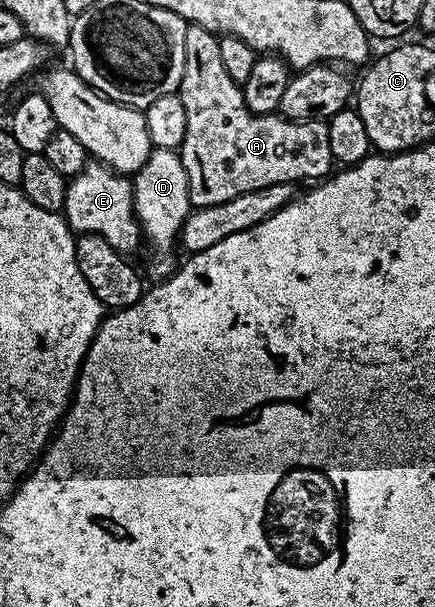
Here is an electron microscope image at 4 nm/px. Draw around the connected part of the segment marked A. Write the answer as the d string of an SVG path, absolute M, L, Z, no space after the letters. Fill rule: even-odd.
M195 23L184 33L184 77L176 94L184 101L184 113L188 117L188 129L184 129L184 141L180 154L184 161L184 173L188 173L190 201L195 208L220 205L240 197L240 193L252 193L252 189L264 189L264 185L281 183L297 184L298 179L318 181L329 176L334 158L328 145L328 129L321 119L307 123L293 123L281 114L253 115L244 105L242 88L228 77L220 62L219 36Z

